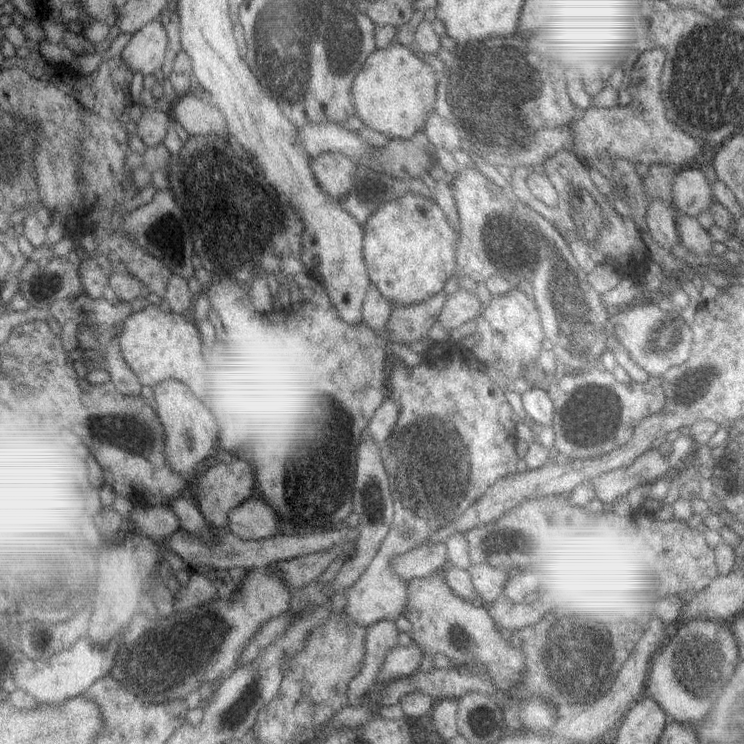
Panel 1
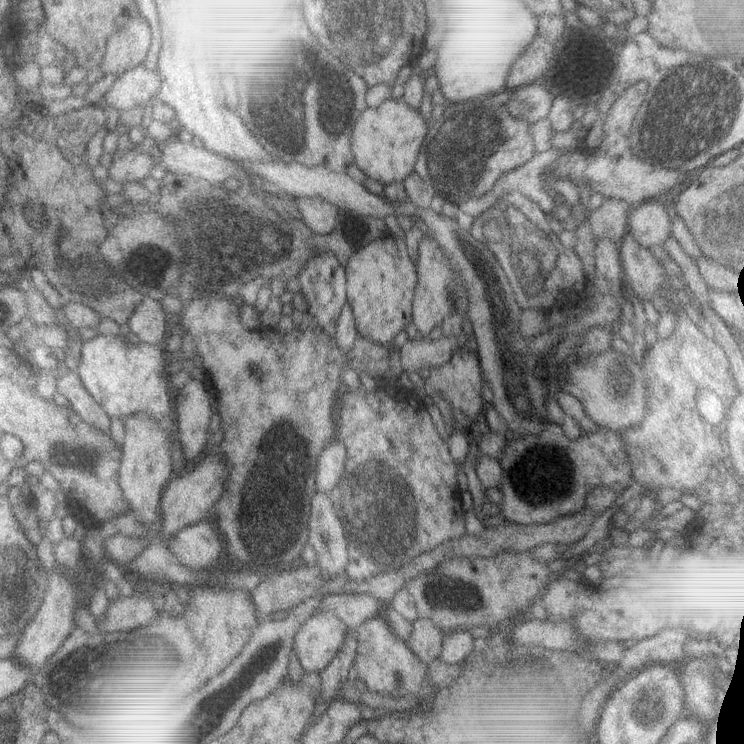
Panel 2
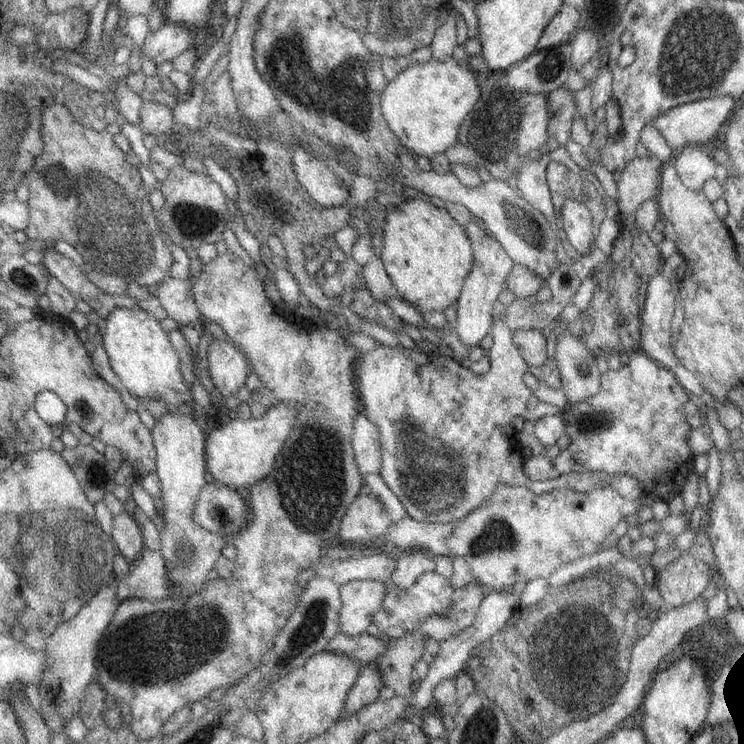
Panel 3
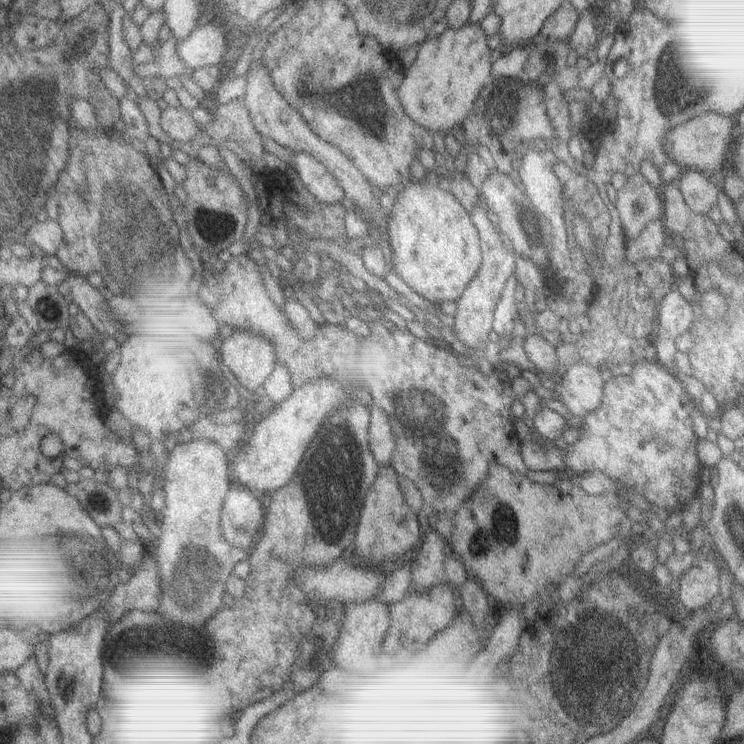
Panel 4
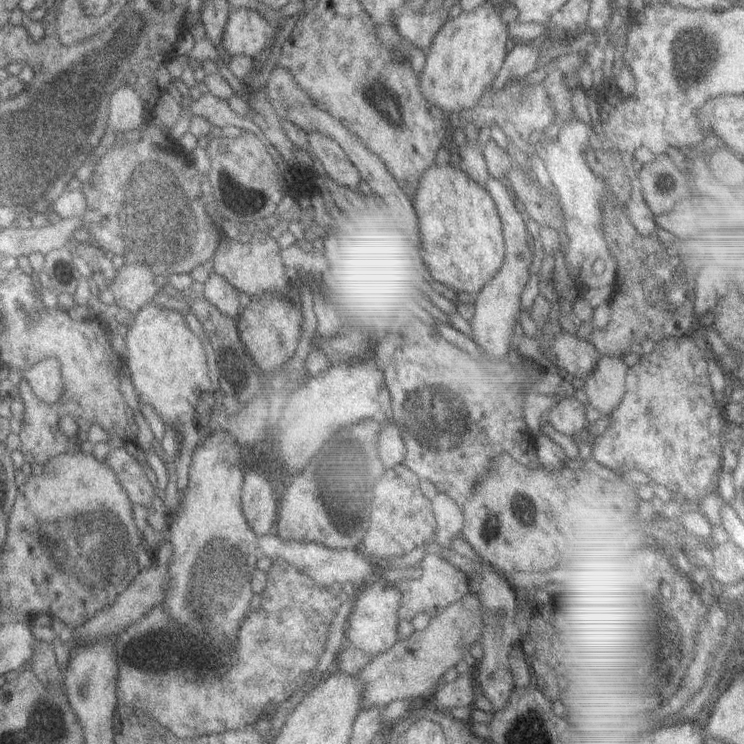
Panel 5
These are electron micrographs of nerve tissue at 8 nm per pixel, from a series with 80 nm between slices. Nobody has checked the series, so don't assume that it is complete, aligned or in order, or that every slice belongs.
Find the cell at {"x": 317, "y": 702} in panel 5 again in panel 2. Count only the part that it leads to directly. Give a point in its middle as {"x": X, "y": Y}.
{"x": 270, "y": 731}

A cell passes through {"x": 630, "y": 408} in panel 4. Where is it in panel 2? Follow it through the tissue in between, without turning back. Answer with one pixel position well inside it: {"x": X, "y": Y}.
{"x": 546, "y": 477}

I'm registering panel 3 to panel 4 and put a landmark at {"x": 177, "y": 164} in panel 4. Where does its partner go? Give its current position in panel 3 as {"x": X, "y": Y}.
{"x": 156, "y": 152}

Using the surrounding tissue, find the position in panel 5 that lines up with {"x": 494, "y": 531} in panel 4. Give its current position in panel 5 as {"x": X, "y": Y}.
{"x": 515, "y": 520}

